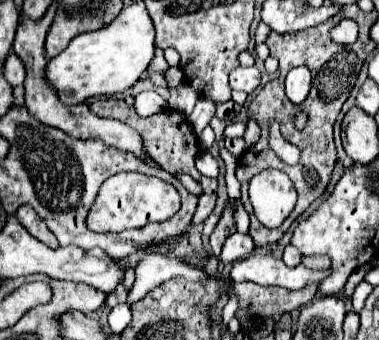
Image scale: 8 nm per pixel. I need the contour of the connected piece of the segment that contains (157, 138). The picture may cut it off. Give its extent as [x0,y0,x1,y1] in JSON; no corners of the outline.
[91,98,217,226]

